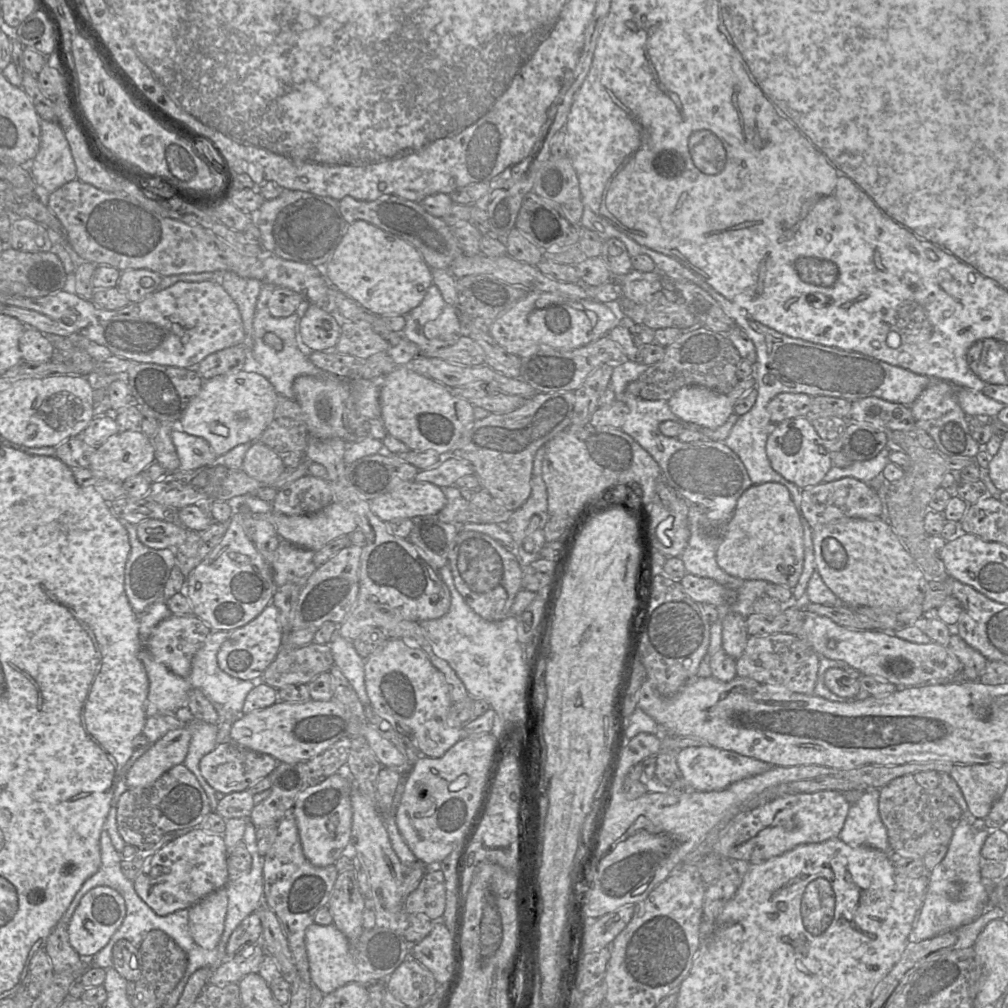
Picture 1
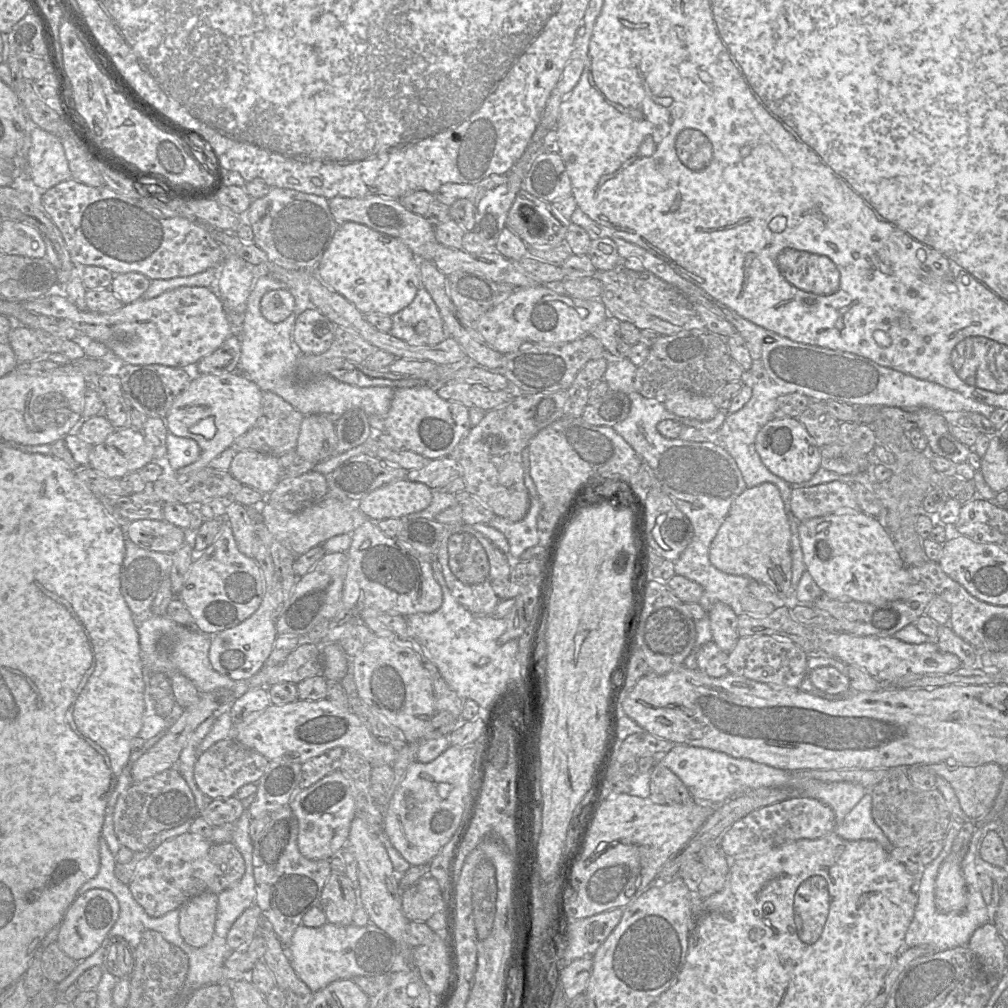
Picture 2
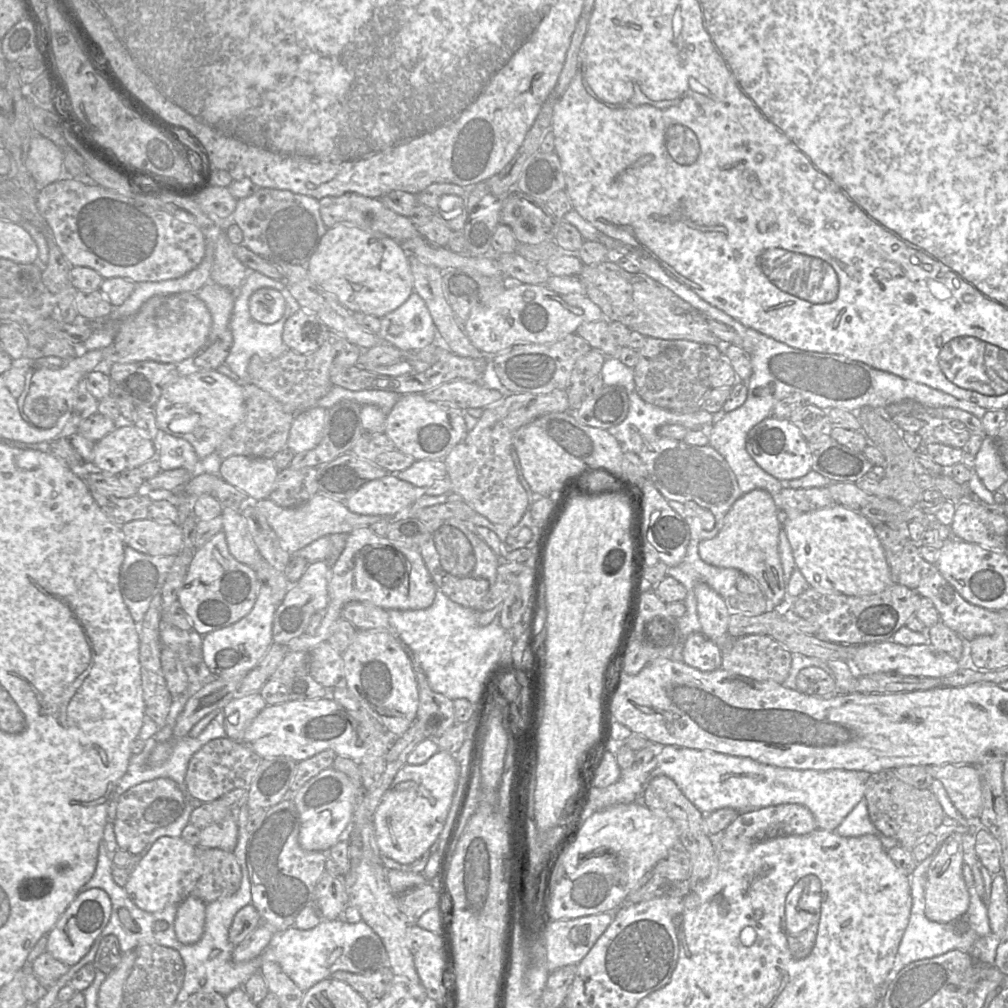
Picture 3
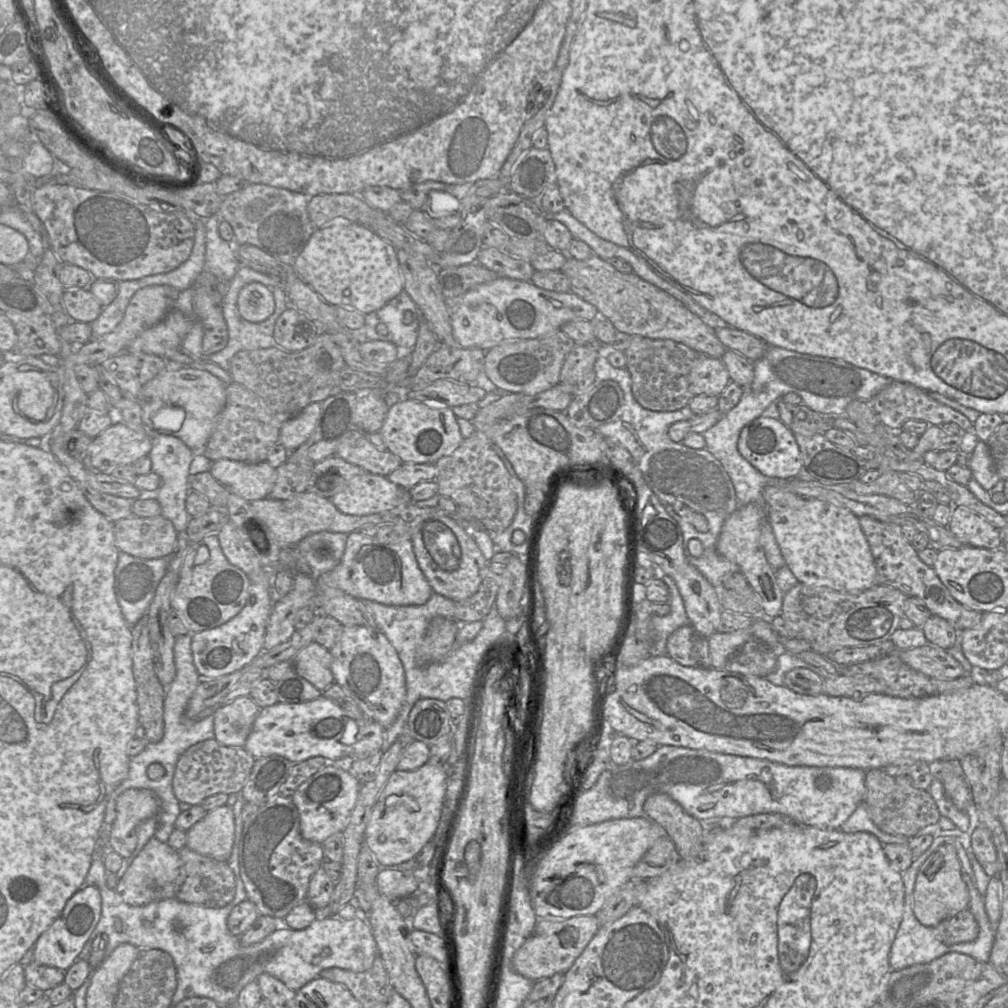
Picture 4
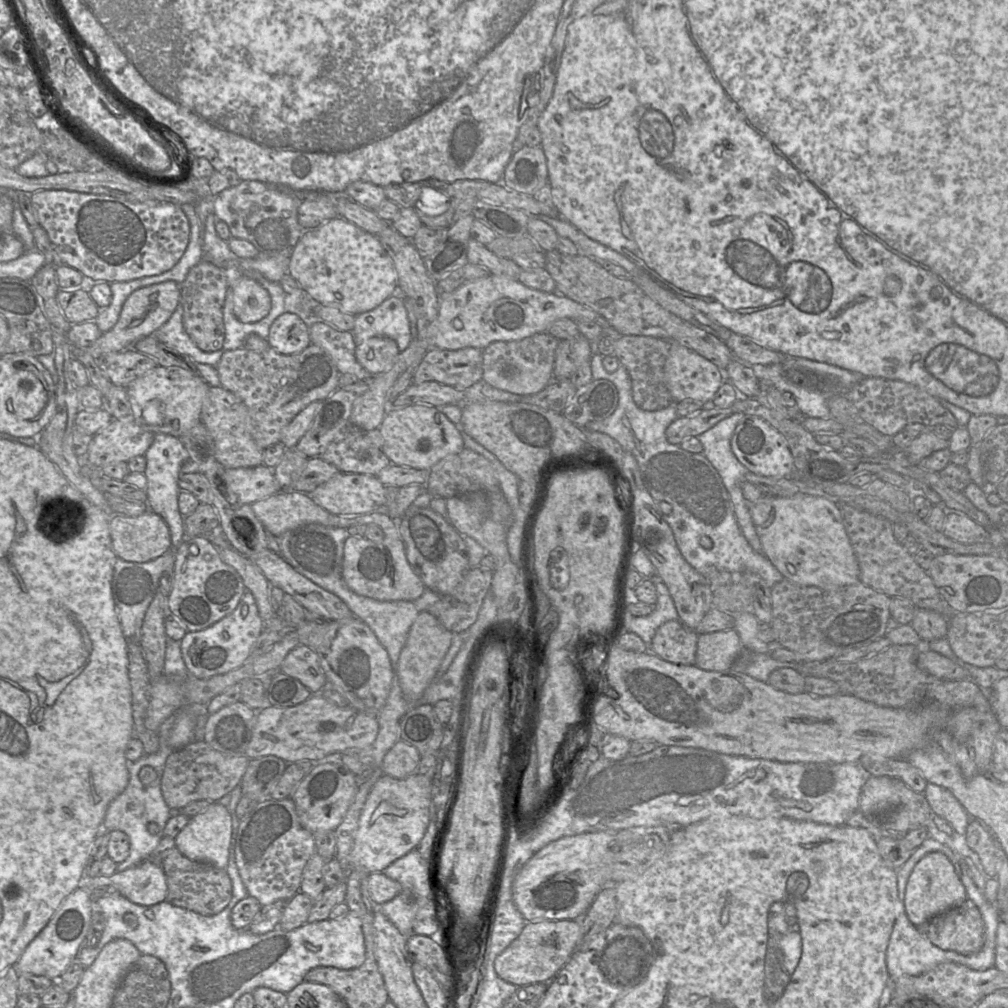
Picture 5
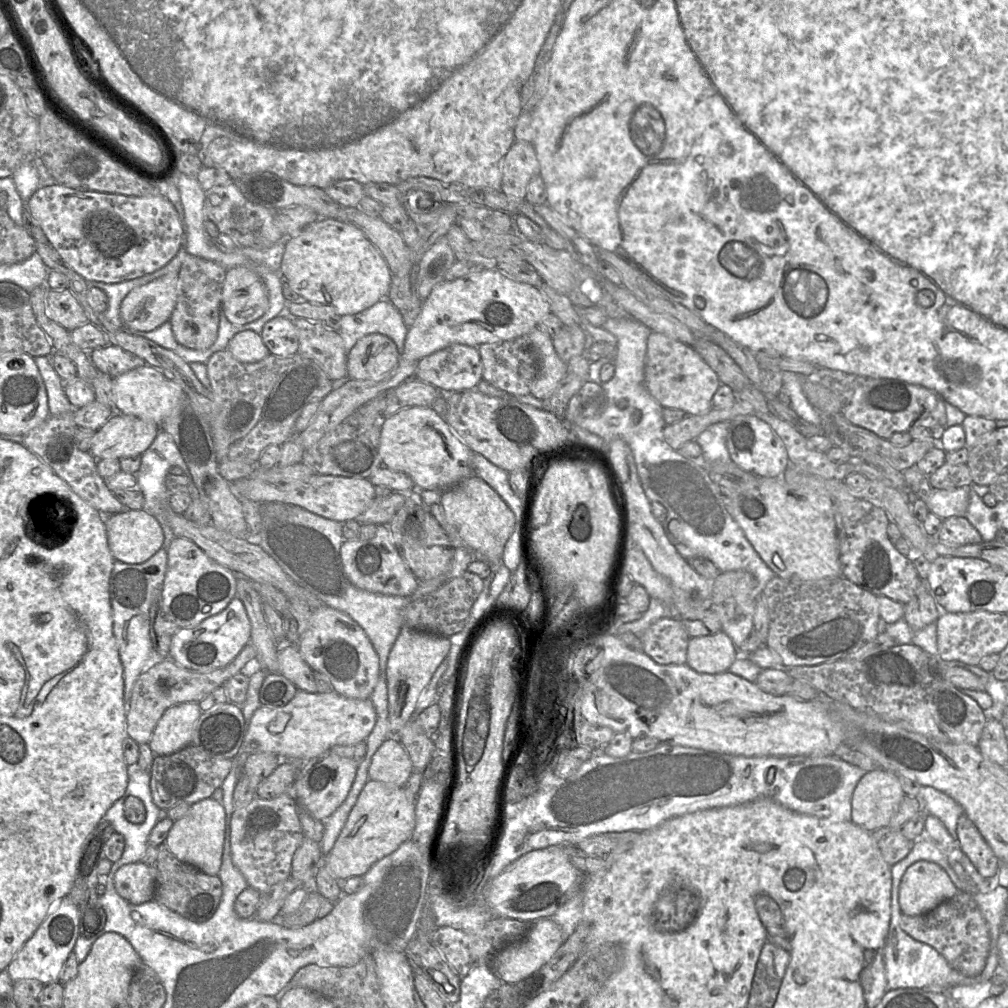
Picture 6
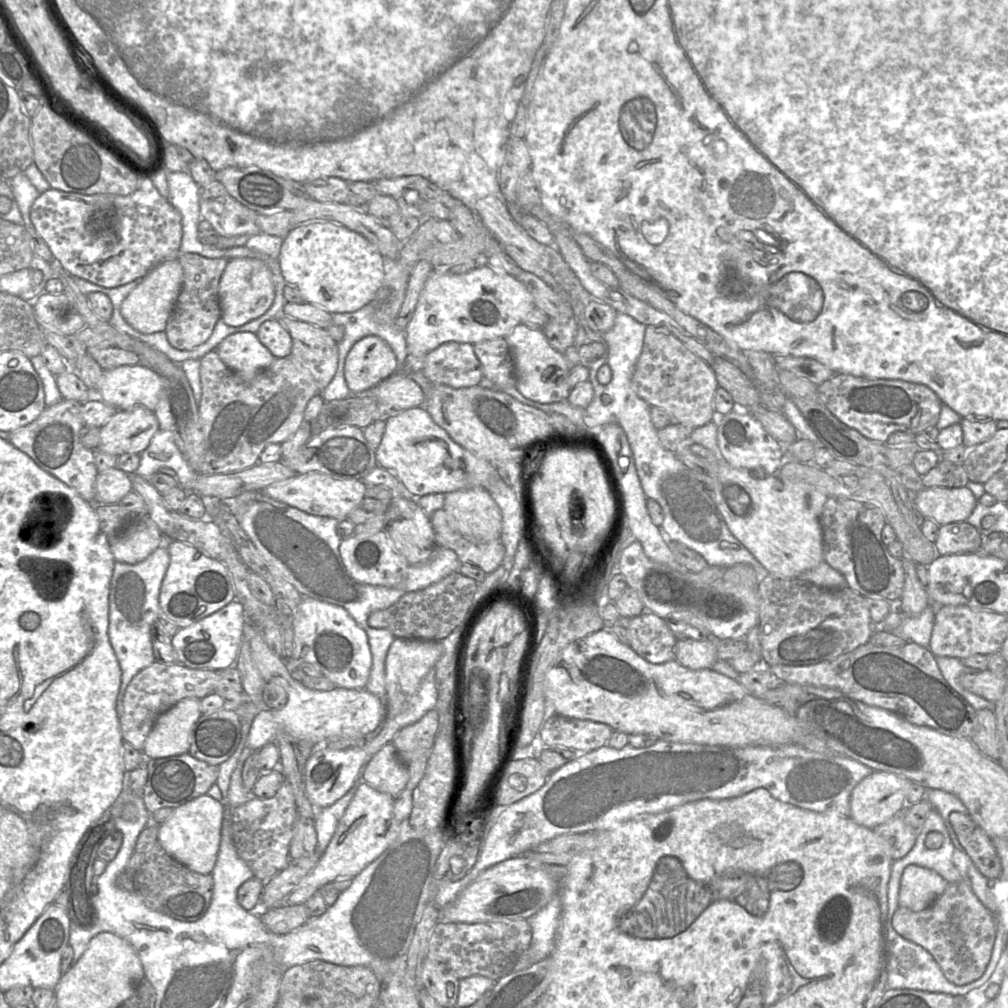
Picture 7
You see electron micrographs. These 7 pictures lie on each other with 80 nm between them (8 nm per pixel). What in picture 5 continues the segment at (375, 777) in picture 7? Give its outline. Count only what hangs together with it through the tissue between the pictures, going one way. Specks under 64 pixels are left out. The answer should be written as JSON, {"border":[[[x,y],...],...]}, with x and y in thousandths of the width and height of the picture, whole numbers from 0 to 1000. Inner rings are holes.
{"border":[[[397,733],[382,748],[378,757],[378,764],[380,768],[400,773],[413,765],[418,752],[414,742]]]}

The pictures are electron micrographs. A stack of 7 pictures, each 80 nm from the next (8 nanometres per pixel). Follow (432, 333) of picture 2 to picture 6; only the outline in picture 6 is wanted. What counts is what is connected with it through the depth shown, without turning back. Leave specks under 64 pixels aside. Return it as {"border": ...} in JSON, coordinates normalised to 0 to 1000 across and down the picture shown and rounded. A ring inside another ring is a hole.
{"border":[[[382,296],[353,312],[338,313],[335,330],[339,334],[344,351],[355,337],[371,330],[386,334],[398,351],[404,329],[405,324],[398,311]]]}

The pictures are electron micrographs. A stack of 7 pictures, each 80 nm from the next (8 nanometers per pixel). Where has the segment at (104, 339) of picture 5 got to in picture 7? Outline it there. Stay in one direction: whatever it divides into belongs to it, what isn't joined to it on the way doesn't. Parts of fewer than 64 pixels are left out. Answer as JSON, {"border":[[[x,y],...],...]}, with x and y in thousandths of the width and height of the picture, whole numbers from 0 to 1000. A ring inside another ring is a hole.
{"border":[[[170,256],[151,266],[120,302],[122,315],[137,329],[163,328],[182,281],[182,267],[177,256]]]}

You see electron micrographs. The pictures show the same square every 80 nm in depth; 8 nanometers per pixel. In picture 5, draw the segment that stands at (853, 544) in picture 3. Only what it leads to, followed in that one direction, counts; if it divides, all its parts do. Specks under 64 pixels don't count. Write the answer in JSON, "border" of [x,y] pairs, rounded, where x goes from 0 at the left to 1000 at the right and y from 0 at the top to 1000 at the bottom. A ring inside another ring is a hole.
{"border":[[[791,490],[743,499],[756,550],[778,574],[797,581],[834,582],[854,578],[852,561],[839,529],[833,502],[817,493]]]}

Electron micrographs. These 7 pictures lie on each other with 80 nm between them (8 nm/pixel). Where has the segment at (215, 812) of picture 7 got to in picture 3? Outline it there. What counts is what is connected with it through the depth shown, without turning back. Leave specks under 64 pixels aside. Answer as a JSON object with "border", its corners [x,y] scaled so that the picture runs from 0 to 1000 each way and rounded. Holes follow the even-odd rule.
{"border":[[[234,809],[199,822],[197,836],[200,841],[216,841],[230,845],[235,836]]]}

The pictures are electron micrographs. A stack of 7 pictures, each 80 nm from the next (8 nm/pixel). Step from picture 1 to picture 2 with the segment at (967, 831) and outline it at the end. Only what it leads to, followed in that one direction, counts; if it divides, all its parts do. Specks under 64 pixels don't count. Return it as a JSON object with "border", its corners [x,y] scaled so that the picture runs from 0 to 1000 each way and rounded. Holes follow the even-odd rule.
{"border":[[[945,813],[937,832],[936,843],[929,852],[927,852],[923,857],[917,859],[913,868],[911,869],[911,894],[906,912],[898,927],[897,939],[918,938],[923,939],[928,943],[936,943],[950,938],[957,938],[960,937],[968,922],[984,913],[984,904],[976,895],[967,860],[967,852],[969,852],[969,849],[972,849],[972,836],[982,822],[970,821],[968,819],[969,815],[970,814],[964,815],[966,816],[966,825],[964,827],[959,846],[954,854],[954,867],[959,880],[959,896],[957,900],[950,906],[935,906],[930,902],[928,897],[928,876],[933,859],[940,849],[947,830],[951,826],[954,818],[956,818],[954,814]]]}

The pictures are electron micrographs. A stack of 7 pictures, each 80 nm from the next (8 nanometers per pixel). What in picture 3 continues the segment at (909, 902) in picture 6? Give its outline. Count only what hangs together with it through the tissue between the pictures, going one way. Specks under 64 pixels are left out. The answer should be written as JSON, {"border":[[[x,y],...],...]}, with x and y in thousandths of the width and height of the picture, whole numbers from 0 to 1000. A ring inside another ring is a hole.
{"border":[[[951,818],[935,837],[933,844],[924,855],[919,869],[918,908],[928,915],[943,916],[952,912],[962,897],[962,888],[954,867],[956,850],[955,832],[961,819]]]}

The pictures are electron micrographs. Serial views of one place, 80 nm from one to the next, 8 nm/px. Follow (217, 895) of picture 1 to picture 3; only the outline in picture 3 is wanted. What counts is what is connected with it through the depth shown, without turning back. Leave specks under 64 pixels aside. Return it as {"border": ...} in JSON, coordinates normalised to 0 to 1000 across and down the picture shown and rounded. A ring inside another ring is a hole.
{"border":[[[188,889],[176,899],[173,923],[176,932],[182,937],[192,937],[197,934],[203,918],[204,896]]]}

